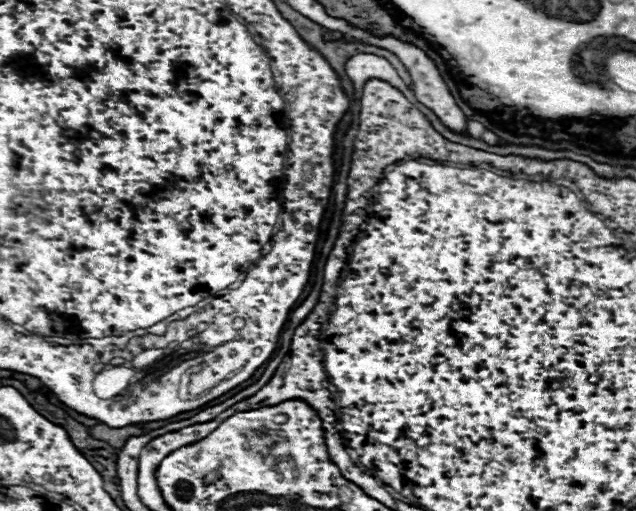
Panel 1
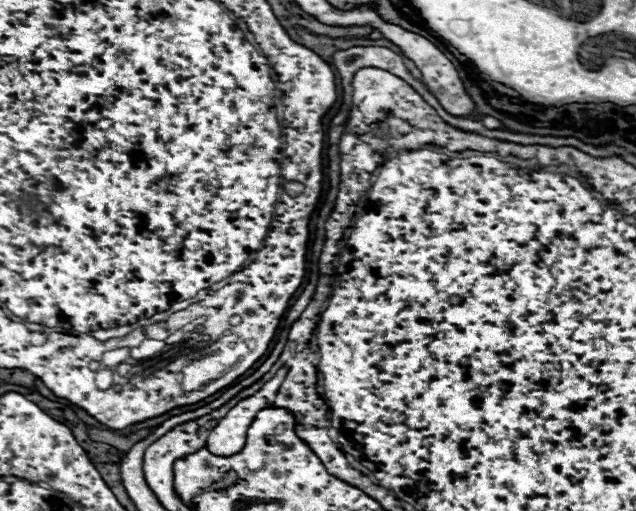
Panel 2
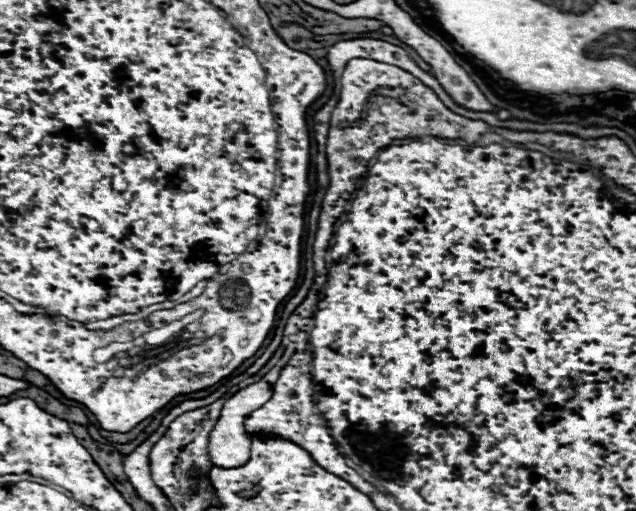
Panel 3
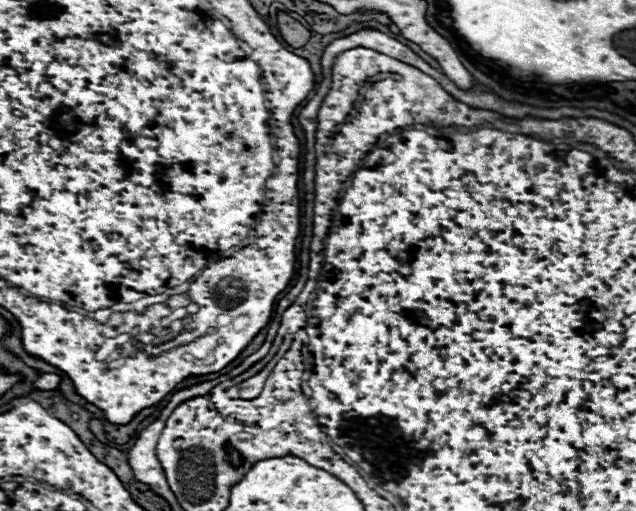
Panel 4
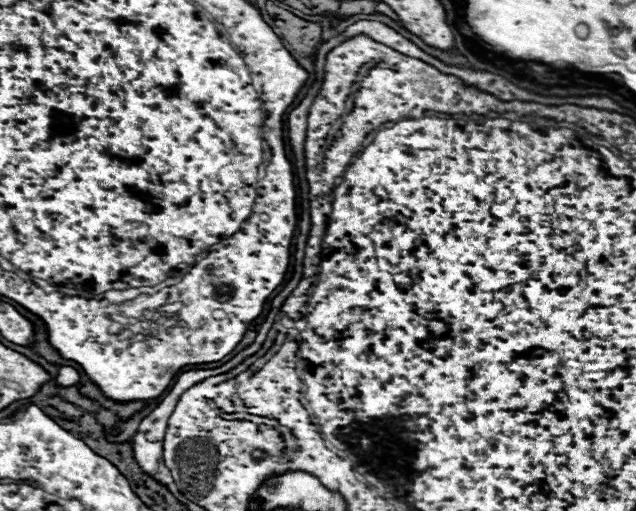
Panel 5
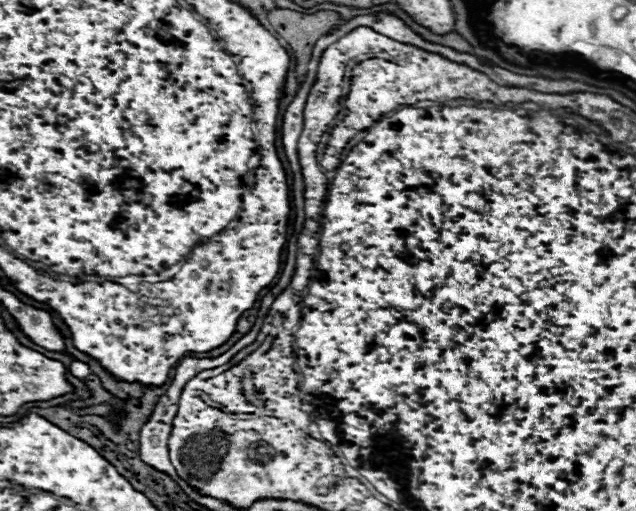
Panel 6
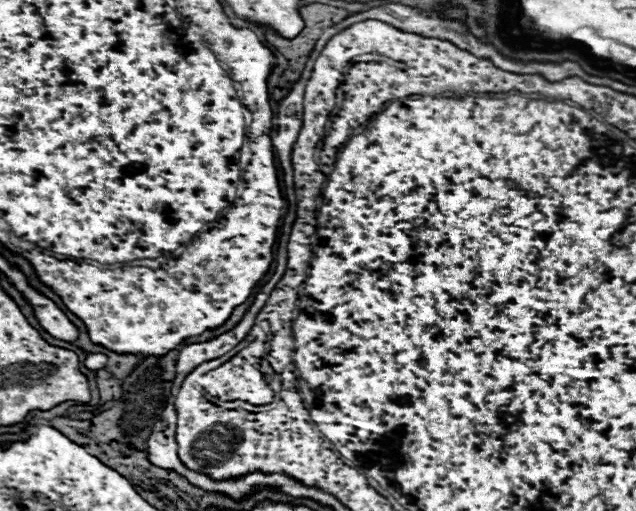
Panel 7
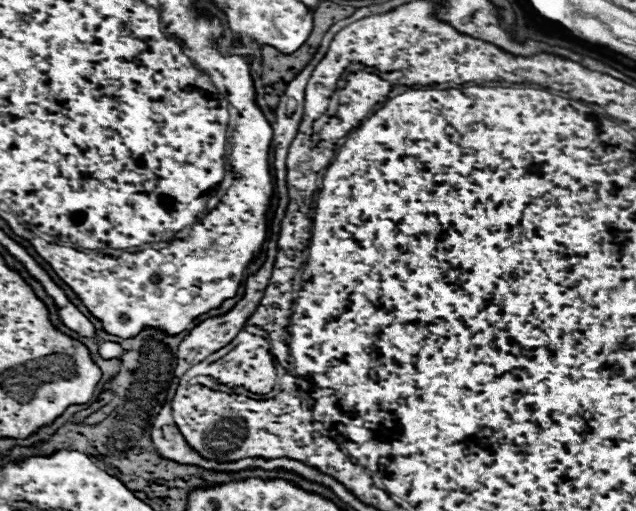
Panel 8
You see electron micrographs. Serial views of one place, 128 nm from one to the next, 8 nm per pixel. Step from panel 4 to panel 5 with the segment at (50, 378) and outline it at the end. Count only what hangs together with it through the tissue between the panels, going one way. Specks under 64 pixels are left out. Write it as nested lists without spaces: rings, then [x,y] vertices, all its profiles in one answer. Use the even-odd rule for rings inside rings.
[[[64,366],[58,374],[56,374],[56,378],[54,378],[54,382],[56,382],[56,386],[74,386],[76,382],[80,380],[80,374],[78,374],[78,370],[76,368],[72,368],[72,366]]]

